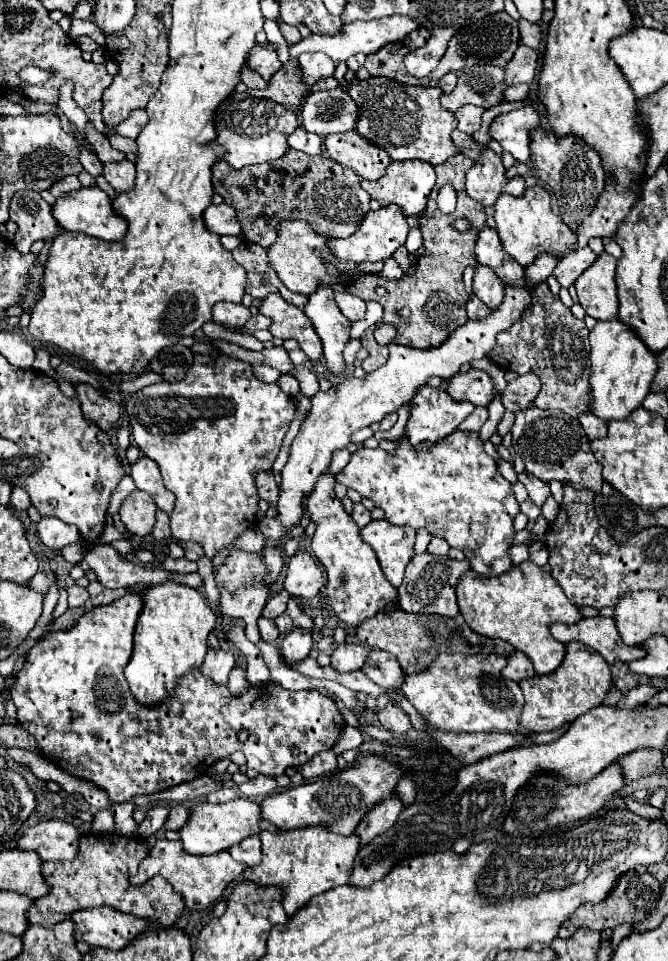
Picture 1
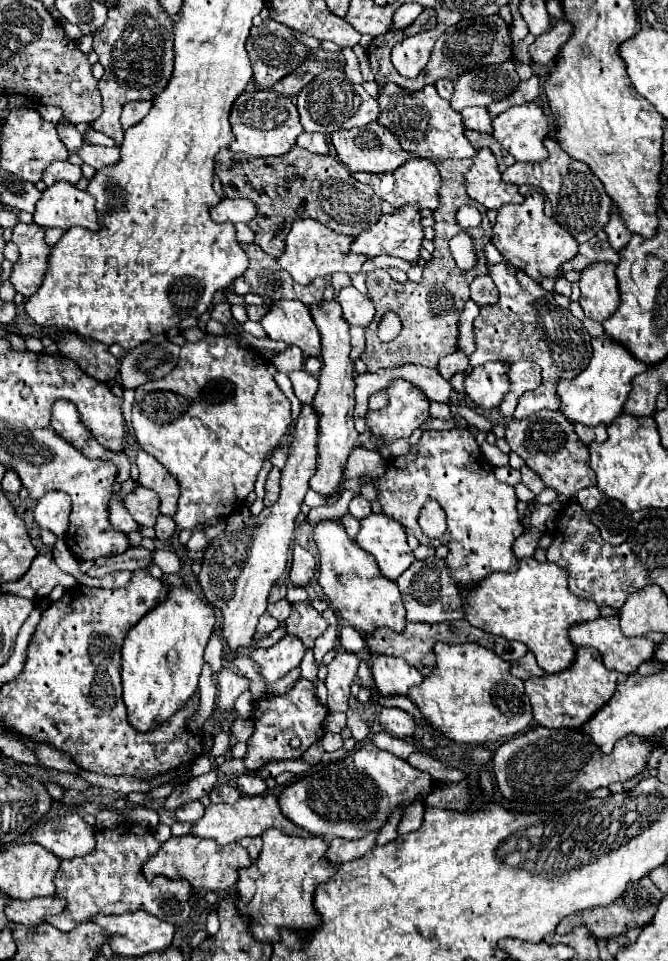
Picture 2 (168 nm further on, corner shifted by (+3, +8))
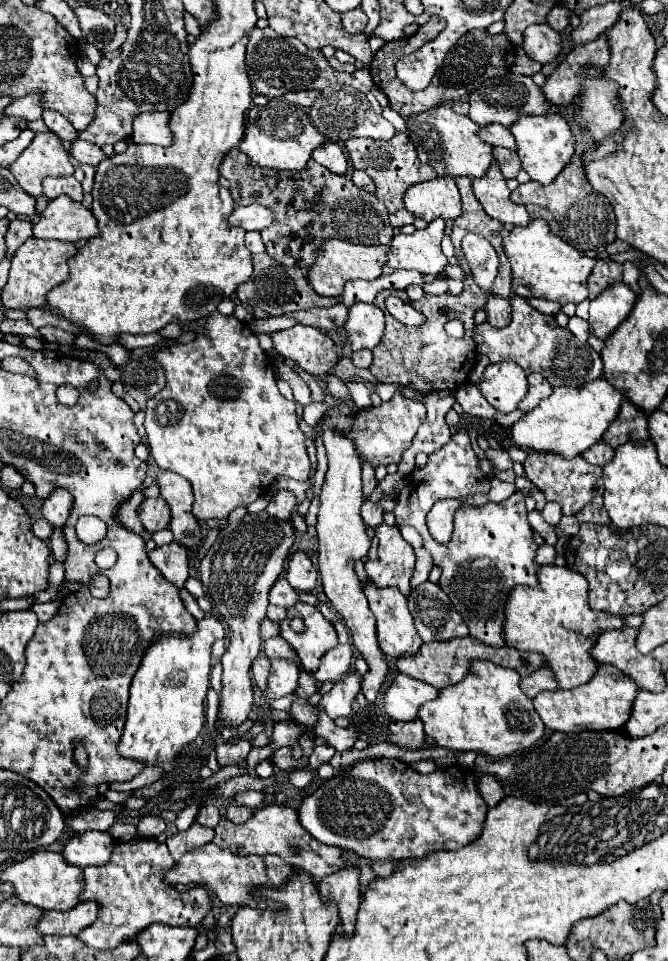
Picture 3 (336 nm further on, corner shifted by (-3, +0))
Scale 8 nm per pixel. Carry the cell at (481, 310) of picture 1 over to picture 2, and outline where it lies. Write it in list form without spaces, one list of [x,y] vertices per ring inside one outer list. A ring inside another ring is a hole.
[[[487,244],[485,254],[489,276],[499,288],[499,302],[495,306],[481,308],[479,318],[475,318],[477,350],[469,356],[469,364],[479,366],[495,360],[507,364],[513,364],[517,360],[531,360],[539,364],[543,370],[543,382],[535,392],[527,392],[525,396],[521,396],[513,418],[523,420],[533,412],[545,408],[557,410],[557,396],[553,388],[559,378],[575,378],[587,368],[591,360],[591,336],[569,310],[559,308],[551,292],[545,292],[535,280],[529,280],[529,276],[525,278],[527,282],[521,282],[521,272],[513,268],[507,260],[503,260],[503,256],[493,250],[491,244]]]

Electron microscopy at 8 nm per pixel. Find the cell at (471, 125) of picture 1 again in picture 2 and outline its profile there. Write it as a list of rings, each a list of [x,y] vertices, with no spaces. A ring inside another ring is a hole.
[[[481,106],[465,108],[465,110],[461,110],[461,116],[463,116],[465,128],[477,130],[477,132],[485,132],[485,134],[491,134],[493,132],[493,126],[491,126],[493,118],[489,116],[487,108],[481,108]]]

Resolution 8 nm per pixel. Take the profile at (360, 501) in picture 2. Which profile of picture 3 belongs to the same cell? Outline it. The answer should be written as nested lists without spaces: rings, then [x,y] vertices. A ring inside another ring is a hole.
[[[365,502],[361,508],[361,518],[367,526],[375,528],[383,522],[383,508],[377,502]]]

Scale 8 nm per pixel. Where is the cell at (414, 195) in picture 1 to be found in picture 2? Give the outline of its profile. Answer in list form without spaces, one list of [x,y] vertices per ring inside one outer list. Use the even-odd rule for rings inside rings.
[[[413,158],[409,160],[409,164],[403,164],[401,168],[393,170],[393,172],[385,172],[385,174],[365,174],[365,172],[357,172],[353,174],[355,180],[369,184],[373,188],[373,192],[393,204],[395,208],[405,206],[405,204],[419,204],[421,208],[437,208],[439,206],[439,186],[441,186],[441,174],[435,168],[435,164],[431,160],[423,160],[423,158]]]

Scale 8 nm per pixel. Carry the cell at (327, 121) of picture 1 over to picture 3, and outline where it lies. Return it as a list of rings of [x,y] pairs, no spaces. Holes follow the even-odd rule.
[[[345,84],[327,86],[321,90],[321,96],[315,100],[315,104],[309,110],[311,122],[315,128],[329,140],[329,142],[345,142],[353,136],[365,136],[375,140],[389,140],[395,134],[395,128],[383,118],[377,116],[363,92],[355,92],[355,88]]]

